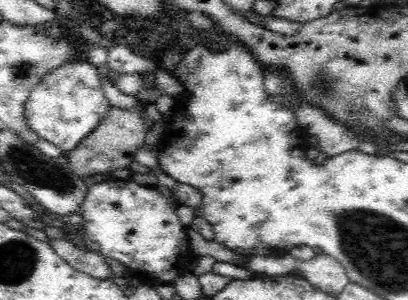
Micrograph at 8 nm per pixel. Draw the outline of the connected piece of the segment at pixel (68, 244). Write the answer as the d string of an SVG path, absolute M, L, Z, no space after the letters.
M51 239L49 243L56 254L76 270L97 279L113 278L105 256L100 251L83 250L68 239Z

